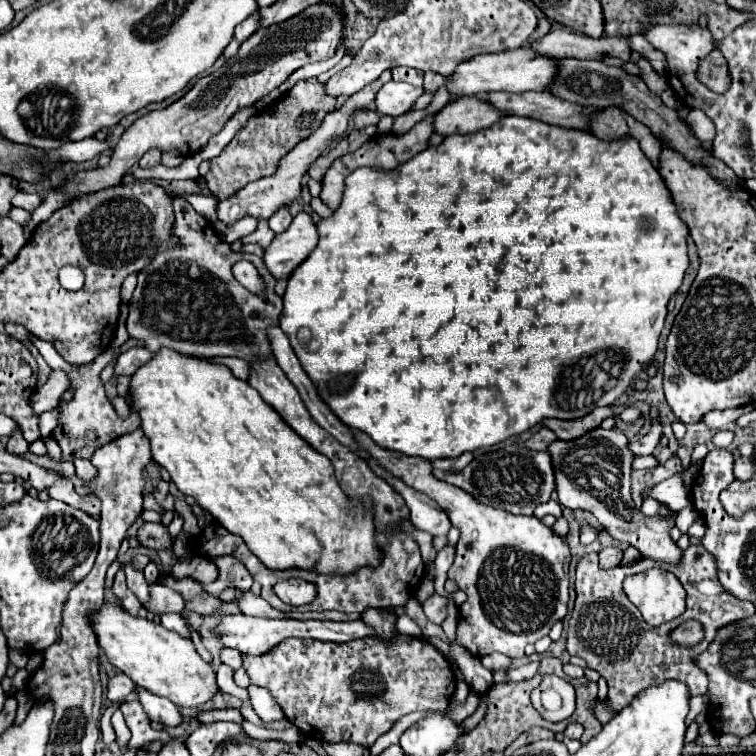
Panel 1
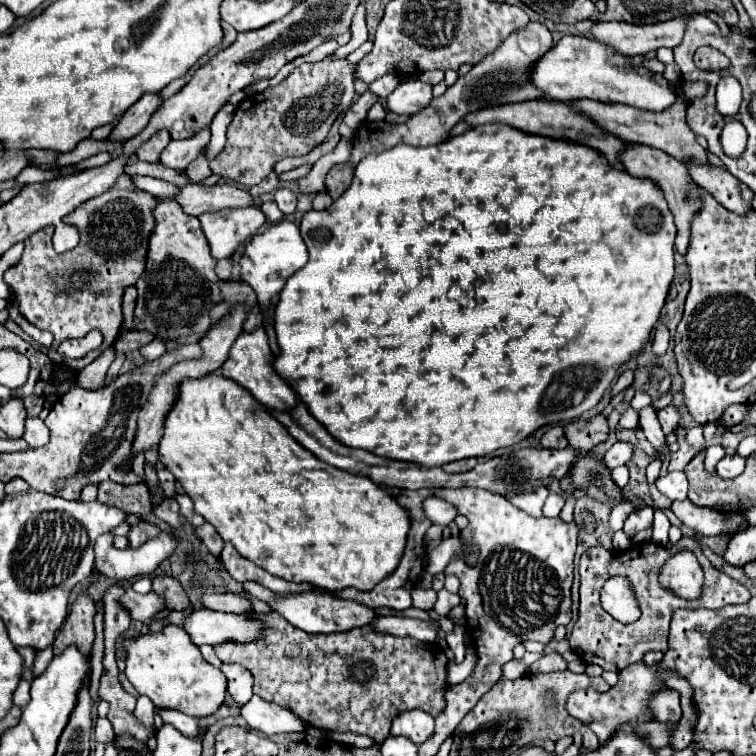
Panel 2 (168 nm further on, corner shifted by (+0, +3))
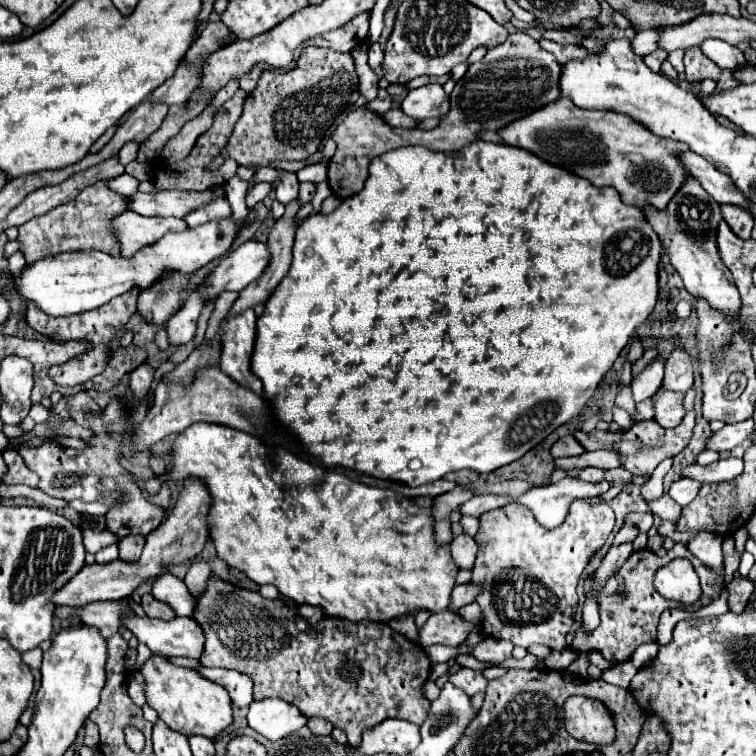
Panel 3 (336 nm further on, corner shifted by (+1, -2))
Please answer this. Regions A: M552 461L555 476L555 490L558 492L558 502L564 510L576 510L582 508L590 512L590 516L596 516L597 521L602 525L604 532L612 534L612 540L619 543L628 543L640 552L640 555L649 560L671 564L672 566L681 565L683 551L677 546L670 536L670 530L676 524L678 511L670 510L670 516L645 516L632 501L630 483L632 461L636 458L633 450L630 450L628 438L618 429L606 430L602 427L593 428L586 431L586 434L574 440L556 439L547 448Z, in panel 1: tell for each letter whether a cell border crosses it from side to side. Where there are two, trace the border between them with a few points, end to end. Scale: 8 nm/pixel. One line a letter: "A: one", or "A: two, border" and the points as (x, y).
A: one

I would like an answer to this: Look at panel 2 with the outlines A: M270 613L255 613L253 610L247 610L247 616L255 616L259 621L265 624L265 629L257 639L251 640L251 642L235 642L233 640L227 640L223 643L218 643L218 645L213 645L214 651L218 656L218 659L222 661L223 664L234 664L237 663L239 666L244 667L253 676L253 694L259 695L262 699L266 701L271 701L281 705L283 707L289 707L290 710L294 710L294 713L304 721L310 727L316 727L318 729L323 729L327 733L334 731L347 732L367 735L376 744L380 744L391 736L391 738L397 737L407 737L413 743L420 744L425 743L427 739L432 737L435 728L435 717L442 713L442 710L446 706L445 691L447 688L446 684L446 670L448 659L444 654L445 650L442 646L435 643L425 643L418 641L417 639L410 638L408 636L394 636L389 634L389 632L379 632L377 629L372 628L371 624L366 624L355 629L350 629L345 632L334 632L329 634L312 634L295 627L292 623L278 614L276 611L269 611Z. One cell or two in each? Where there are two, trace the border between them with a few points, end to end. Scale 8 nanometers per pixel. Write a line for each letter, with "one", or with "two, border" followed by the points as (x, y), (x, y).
A: two, border (434, 717), (424, 710), (417, 708), (404, 710), (390, 723), (389, 735)

